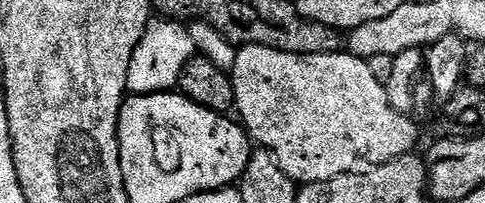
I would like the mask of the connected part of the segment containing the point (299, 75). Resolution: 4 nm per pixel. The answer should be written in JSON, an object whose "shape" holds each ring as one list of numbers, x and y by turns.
{"shape":[[243,46,238,50,235,66,229,71,229,76,230,83,234,89,234,110,240,119,241,125,261,149,268,151,273,156,276,164,295,184,330,182,336,176,355,173,359,168,369,168,371,166,379,166,385,162,391,162,400,156,411,153,415,149,414,145,418,142,417,124,419,125,419,123,410,114,396,112,396,108,392,108,392,104,388,104,386,87,380,84,380,80,376,80,376,76,372,76,372,68,369,61,352,56,349,52,336,54,289,54,288,52,280,52,276,48]]}

